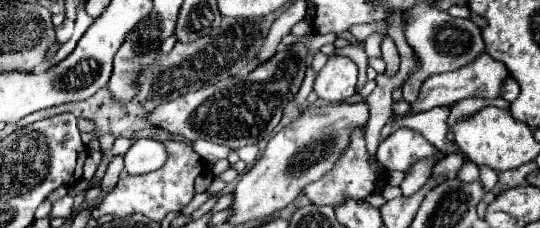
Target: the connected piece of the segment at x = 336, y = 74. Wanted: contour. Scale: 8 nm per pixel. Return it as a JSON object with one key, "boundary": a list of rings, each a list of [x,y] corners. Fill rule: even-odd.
{"boundary":[[[331,56],[315,78],[313,90],[325,102],[345,102],[355,94],[357,66],[347,56]]]}

